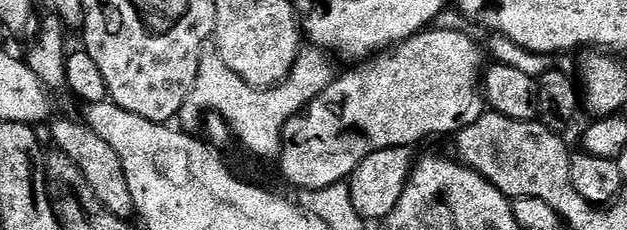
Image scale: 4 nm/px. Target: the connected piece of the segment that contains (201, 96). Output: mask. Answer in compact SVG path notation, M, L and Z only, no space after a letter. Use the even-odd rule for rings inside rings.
M304 47L300 51L299 57L295 59L293 70L284 78L282 86L257 88L257 94L251 94L251 92L243 92L243 90L247 90L247 85L244 88L235 86L243 79L237 74L233 74L233 70L229 70L229 66L225 66L225 62L219 57L218 52L204 51L201 66L197 70L197 82L193 82L193 91L189 94L189 98L185 98L185 106L181 113L182 131L194 133L195 127L198 124L200 127L204 117L214 114L222 118L228 128L233 127L234 124L241 124L241 128L231 130L232 137L238 141L241 148L252 152L255 156L260 156L263 160L274 161L283 144L283 128L289 122L289 118L306 110L313 102L313 98L317 98L317 94L321 94L334 82L337 69L330 59L334 60L322 48ZM229 90L241 90L241 92L230 92ZM247 122L253 124L253 132L247 132L243 128L243 124L247 124ZM247 134L251 134L251 138L247 138Z

